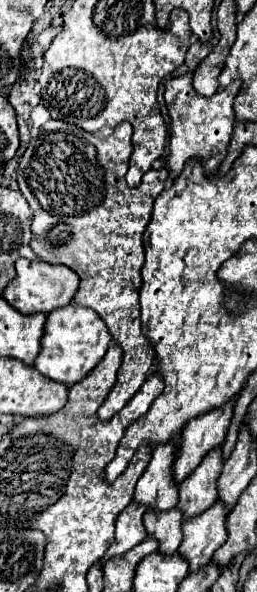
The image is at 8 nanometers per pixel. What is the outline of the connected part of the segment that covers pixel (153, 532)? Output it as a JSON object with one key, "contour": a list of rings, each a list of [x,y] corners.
{"contour":[[[178,508],[172,510],[148,510],[144,514],[144,526],[150,536],[154,536],[160,542],[160,552],[162,554],[176,554],[180,542],[182,542],[182,514]]]}

